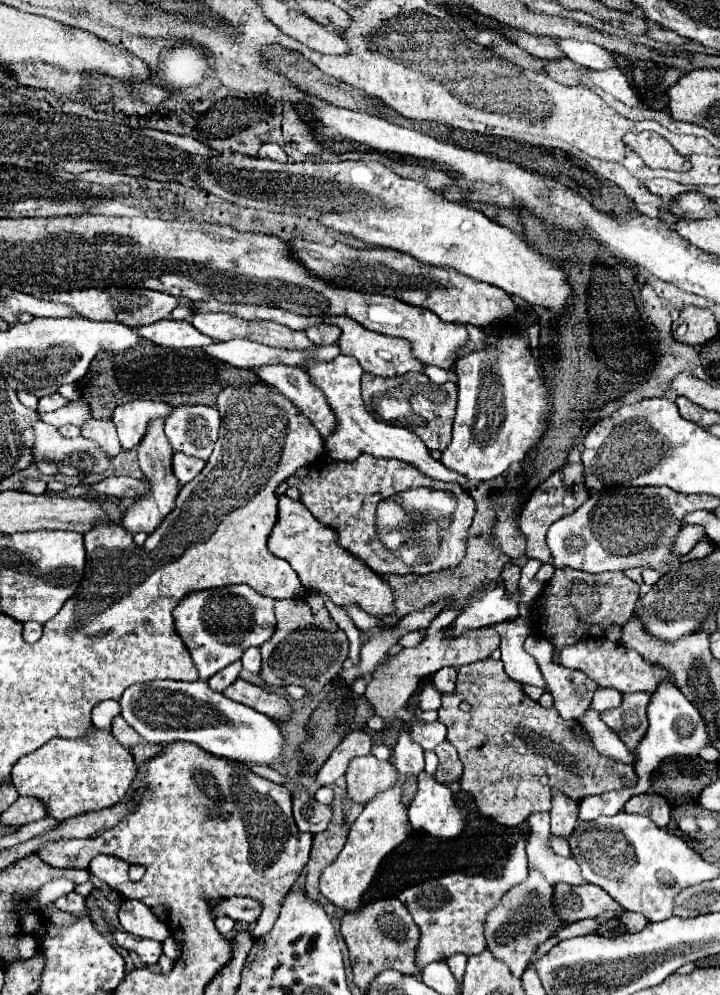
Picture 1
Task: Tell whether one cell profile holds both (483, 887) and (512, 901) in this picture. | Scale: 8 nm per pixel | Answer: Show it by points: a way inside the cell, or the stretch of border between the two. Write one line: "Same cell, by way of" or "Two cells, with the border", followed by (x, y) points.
Two cells, with the border (487, 949), (485, 936), (487, 916), (498, 906), (503, 896), (511, 888), (524, 882), (528, 871)

